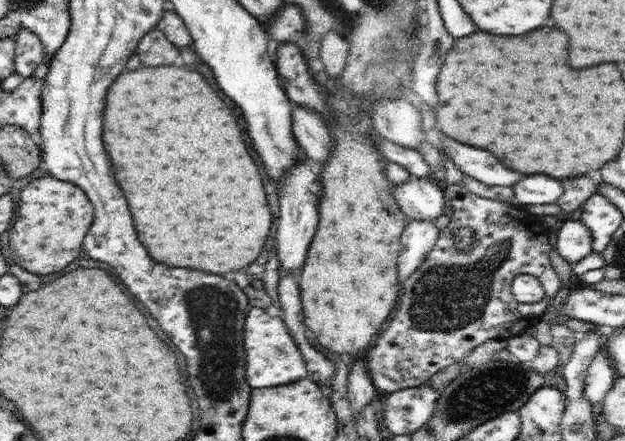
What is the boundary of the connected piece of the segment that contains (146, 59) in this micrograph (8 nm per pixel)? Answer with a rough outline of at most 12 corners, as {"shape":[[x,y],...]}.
{"shape":[[157,28],[136,52],[145,66],[169,66],[179,50]]}

